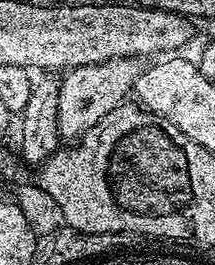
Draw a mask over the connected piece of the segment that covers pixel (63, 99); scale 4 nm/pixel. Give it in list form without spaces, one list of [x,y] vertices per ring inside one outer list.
[[[116,58],[103,64],[93,64],[68,71],[60,79],[59,88],[59,132],[62,139],[79,140],[103,116],[107,116],[116,106],[133,94],[133,86],[141,75],[142,63],[136,58]]]

